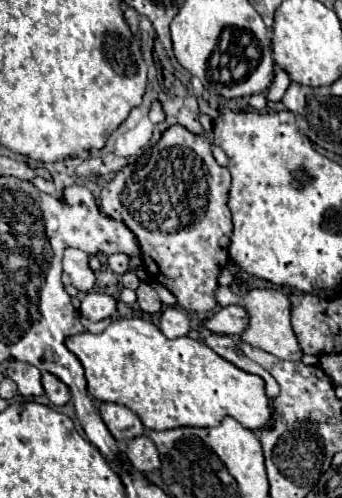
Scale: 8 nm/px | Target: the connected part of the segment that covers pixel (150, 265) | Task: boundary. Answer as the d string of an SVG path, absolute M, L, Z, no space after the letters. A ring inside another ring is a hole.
M170 126L160 142L156 146L152 146L150 150L146 150L134 164L130 166L124 166L104 188L102 188L102 196L100 196L100 206L104 210L104 214L108 214L110 218L114 220L120 220L124 222L138 238L138 244L140 244L140 250L142 250L142 262L144 262L144 268L148 272L148 276L166 286L178 300L178 306L182 306L184 310L192 310L192 312L212 312L216 308L216 288L218 288L218 274L220 270L228 264L228 244L230 244L230 236L232 236L232 214L230 214L230 208L228 208L228 192L230 192L230 172L228 168L222 168L218 166L218 162L214 160L212 156L212 148L210 148L210 142L206 136L196 136L192 132L188 132L184 126Z

